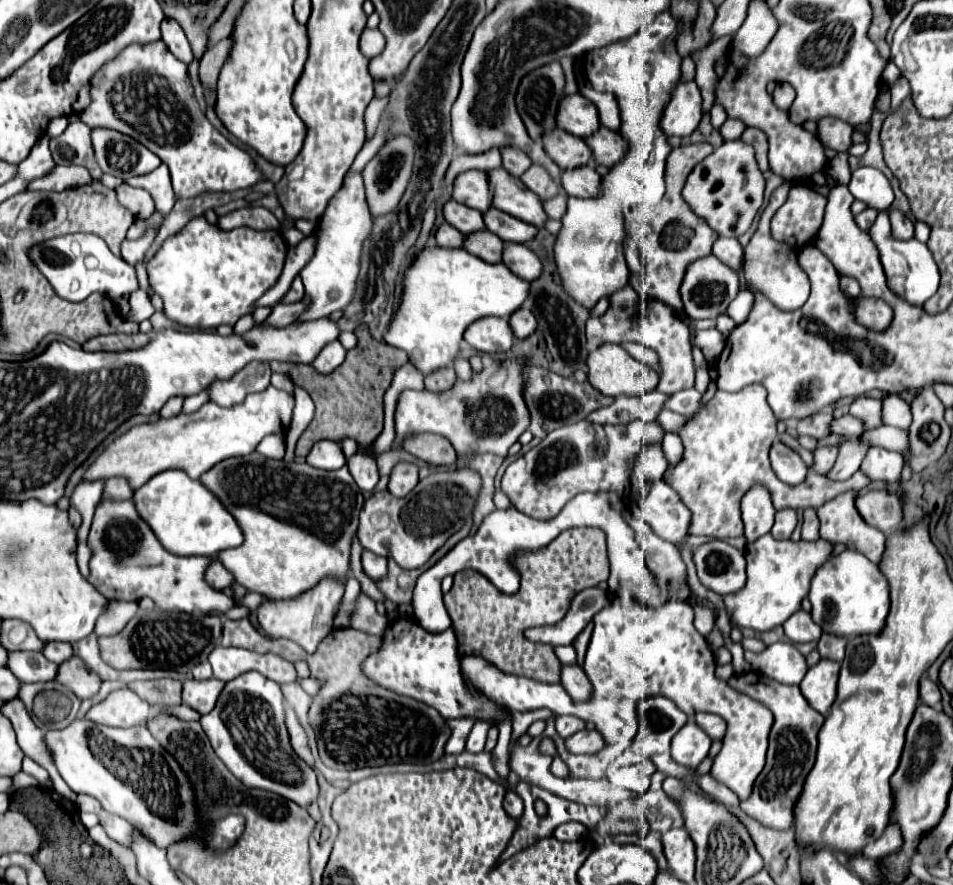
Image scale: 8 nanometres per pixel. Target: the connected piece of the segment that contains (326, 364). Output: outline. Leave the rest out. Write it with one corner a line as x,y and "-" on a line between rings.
335,340
335,342
327,344
327,346
319,352
319,356
315,358
315,364
313,364
313,366
315,366
315,370
319,370
321,374
325,374
325,372
335,370
343,360
345,360
345,348
341,346
339,340

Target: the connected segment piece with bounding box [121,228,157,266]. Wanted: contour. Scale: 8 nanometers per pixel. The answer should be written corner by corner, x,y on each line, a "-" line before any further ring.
149,228
149,230
145,230
145,234
141,238
137,238
137,240
125,240
121,244
121,258
125,262
129,262
131,266
135,266
137,262
141,262
143,256
145,256
145,252
147,252
147,248
155,240
155,234
157,234
157,230

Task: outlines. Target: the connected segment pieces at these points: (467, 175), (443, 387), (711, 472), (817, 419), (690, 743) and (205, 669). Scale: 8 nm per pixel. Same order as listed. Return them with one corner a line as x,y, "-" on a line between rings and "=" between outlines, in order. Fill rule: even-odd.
467,170
457,176
453,184
453,200
475,208
479,212
487,212
493,206
491,180
481,170
=
451,368
437,370
429,376
425,376
425,388
431,392
447,392
447,390
451,390
451,386
455,382
457,382
457,374
=
749,384
743,390
729,394
729,392
721,392
717,390
717,394
707,402
707,406
695,416
693,422
689,422
683,430
681,430
681,440
683,440
683,458
681,462
671,470
669,474
669,486
681,496
683,504
691,510
693,514
693,524
691,524
691,534
697,536
715,536
715,538
735,538
743,534
743,522
741,522
741,498
743,494
747,494
747,490
751,490
751,486
763,484
767,486
767,490
771,492
773,498
773,506
775,510
783,510
783,508
819,508
823,506
827,500
835,498
841,492
847,490
865,490
871,486
871,478
867,478
867,474
863,474
863,470
857,470
853,474
853,478
845,480
845,482
831,482
815,472
809,472
807,480
797,484
797,486
789,486
785,482
781,482
771,464
769,464
769,448
773,444
773,440
777,438
777,418
773,416
769,404
767,404
767,390
763,390
763,386
759,384
=
819,412
819,414
813,414
805,420
799,422
797,426
797,434
799,436
813,436
817,440
821,438
827,438
831,436
831,422
833,422
833,412
=
693,718
677,732
671,744
671,756
681,766
699,766
701,760
709,754
711,738
695,724
=
208,661
197,664
192,670
192,675
195,680
207,680
213,678
213,670

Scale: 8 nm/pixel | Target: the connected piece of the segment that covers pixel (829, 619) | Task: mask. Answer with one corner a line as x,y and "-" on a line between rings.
845,550
839,556
831,556
811,578
809,602
813,604
813,620
829,634
857,636
877,634
885,626
889,612
889,586
877,564
869,562
855,550

